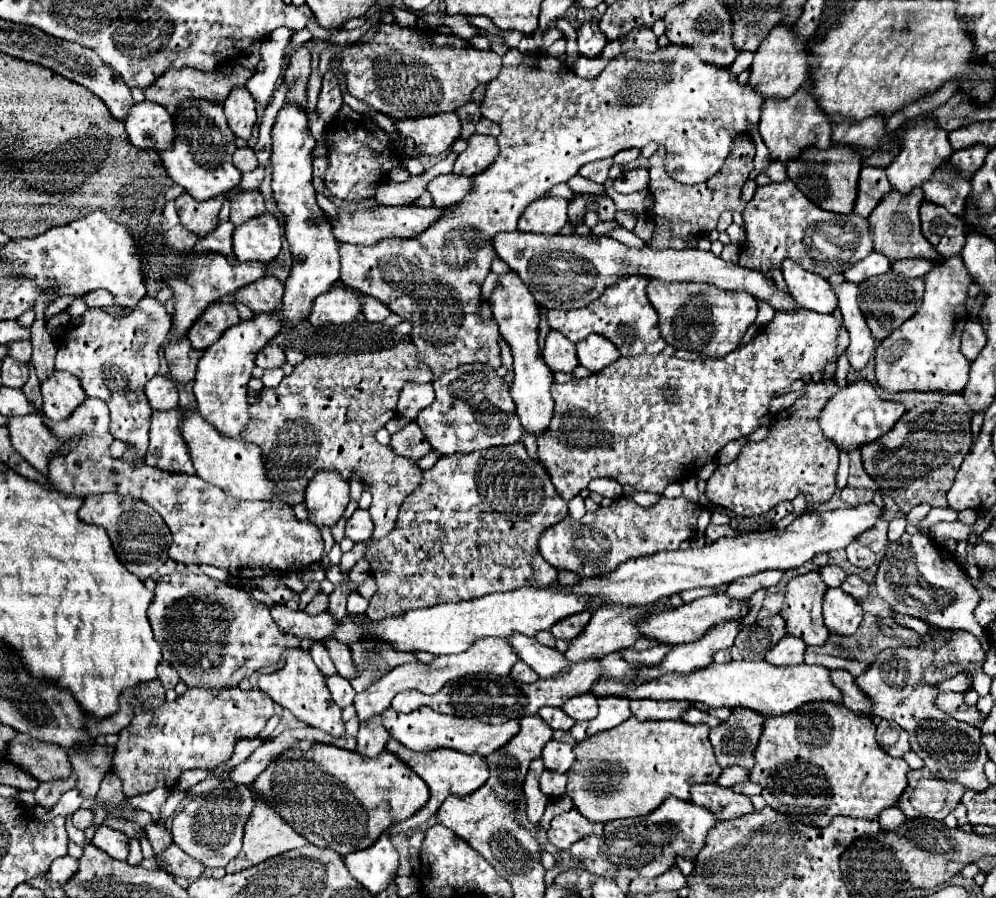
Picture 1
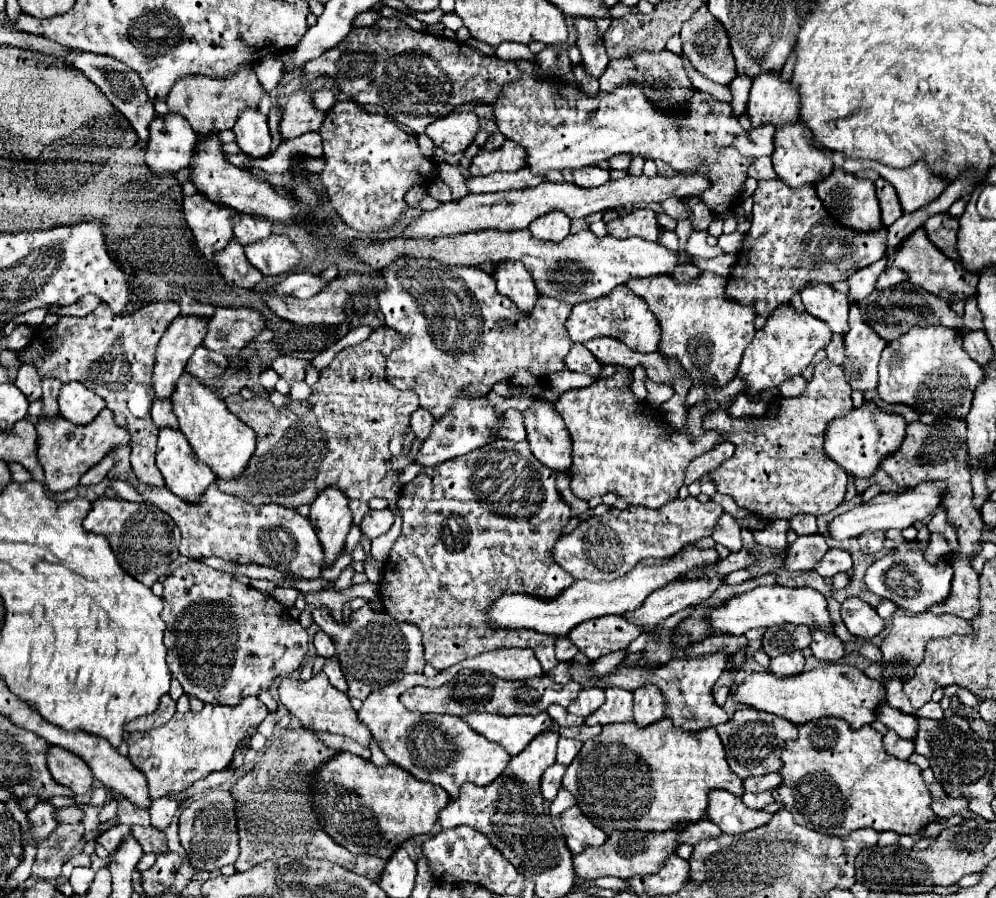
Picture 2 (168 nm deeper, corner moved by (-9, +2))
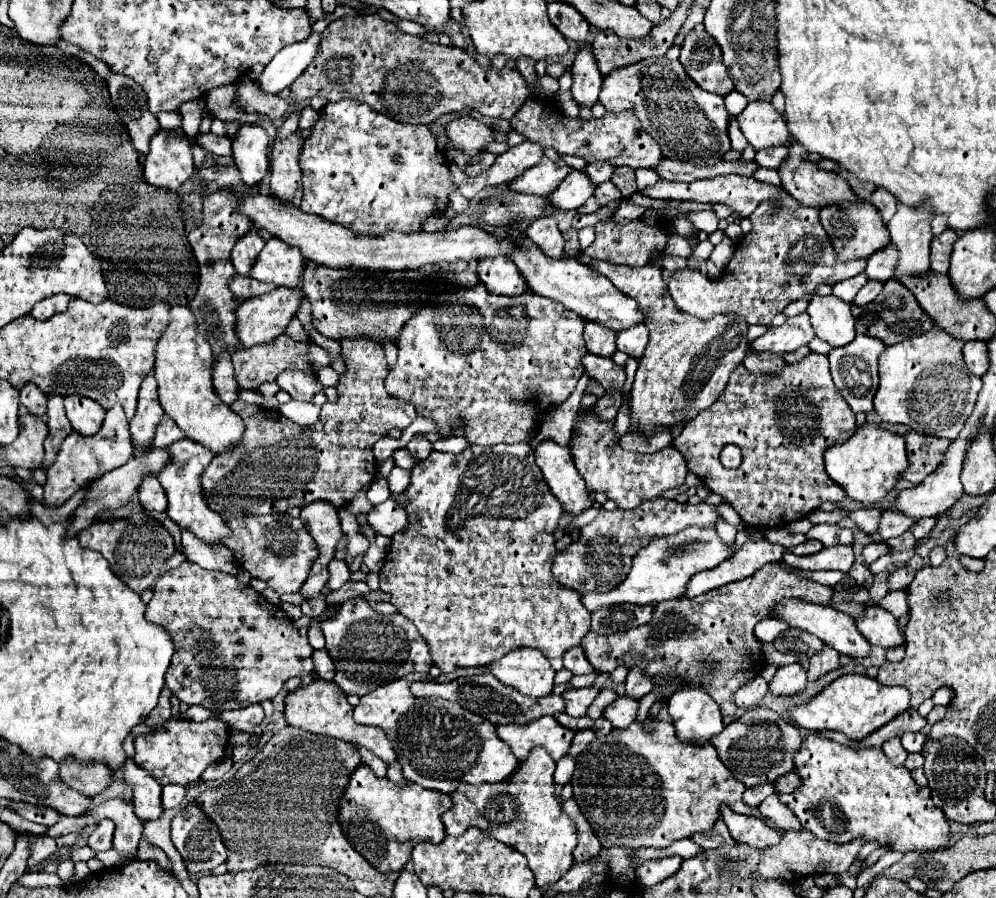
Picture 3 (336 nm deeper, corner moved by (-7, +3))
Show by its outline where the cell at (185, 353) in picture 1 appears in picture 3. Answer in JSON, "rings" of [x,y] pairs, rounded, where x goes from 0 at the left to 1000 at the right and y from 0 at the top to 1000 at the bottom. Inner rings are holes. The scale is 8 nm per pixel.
{"rings":[[[225,394],[221,399],[217,399],[215,403],[215,432],[217,439],[223,443],[225,450],[235,450],[239,445],[239,425],[235,423],[235,410],[231,403],[231,394]]]}

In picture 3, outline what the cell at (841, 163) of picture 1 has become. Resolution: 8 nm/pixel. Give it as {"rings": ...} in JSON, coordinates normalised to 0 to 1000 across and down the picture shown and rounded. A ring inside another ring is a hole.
{"rings":[[[873,225],[863,227],[847,227],[847,229],[829,229],[823,234],[823,249],[827,252],[829,261],[833,263],[833,272],[845,292],[873,287],[878,281],[886,278],[894,269],[894,261],[886,249],[882,234]]]}

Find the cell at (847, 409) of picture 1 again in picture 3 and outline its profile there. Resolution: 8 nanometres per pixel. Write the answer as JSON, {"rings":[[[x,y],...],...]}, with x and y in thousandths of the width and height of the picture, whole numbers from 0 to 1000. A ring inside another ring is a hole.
{"rings":[[[869,472],[867,477],[859,479],[853,490],[847,494],[835,497],[829,503],[829,526],[833,535],[837,535],[847,548],[865,561],[882,561],[890,555],[890,550],[902,539],[906,526],[912,521],[908,488],[894,483],[878,472]]]}

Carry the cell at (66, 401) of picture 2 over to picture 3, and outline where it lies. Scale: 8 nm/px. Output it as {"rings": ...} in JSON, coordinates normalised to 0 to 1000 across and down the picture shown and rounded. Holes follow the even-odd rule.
{"rings":[[[66,441],[64,454],[74,481],[80,481],[82,486],[94,486],[100,479],[106,461],[98,448],[84,441]]]}

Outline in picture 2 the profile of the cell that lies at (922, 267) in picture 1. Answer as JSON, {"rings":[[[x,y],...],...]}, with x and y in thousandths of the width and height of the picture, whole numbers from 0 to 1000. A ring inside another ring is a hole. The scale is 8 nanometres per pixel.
{"rings":[[[892,297],[884,308],[882,308],[882,315],[880,315],[880,322],[894,322],[906,313],[912,311],[912,304],[904,304],[904,300],[896,300]]]}

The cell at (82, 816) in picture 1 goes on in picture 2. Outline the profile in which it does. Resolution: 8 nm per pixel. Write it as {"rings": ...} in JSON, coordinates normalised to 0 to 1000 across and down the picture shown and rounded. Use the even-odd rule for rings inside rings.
{"rings":[[[62,899],[62,901],[56,901],[56,912],[60,916],[80,916],[84,912],[84,903],[78,901],[78,899]]]}

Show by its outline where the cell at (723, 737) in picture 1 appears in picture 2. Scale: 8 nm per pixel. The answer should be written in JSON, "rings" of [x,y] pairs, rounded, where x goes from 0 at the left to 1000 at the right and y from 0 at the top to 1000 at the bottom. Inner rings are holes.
{"rings":[[[747,787],[747,790],[739,792],[737,798],[731,805],[721,807],[719,814],[727,827],[731,852],[743,867],[747,867],[751,863],[769,863],[769,861],[781,859],[785,852],[783,834],[787,832],[787,827],[791,823],[799,823],[799,818],[801,818],[799,807],[795,807],[787,798],[759,792],[755,787]]]}

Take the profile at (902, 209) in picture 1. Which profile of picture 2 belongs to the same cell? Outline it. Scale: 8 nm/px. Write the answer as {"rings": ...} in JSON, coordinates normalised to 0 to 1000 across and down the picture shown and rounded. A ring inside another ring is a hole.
{"rings":[[[922,253],[920,257],[916,257],[916,264],[912,264],[912,268],[908,268],[908,273],[904,273],[904,277],[900,277],[900,282],[896,282],[896,286],[890,286],[890,288],[892,288],[894,297],[908,300],[918,317],[924,317],[926,322],[930,322],[950,335],[954,333],[960,337],[962,333],[970,333],[980,326],[982,306],[972,304],[972,300],[968,300],[968,295],[964,295],[964,291],[948,286],[948,282],[944,282],[944,277],[940,277],[940,273],[936,273],[936,268],[932,268],[928,253]]]}

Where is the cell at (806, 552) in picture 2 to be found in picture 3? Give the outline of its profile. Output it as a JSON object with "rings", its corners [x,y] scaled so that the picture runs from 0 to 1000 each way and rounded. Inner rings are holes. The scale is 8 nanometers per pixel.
{"rings":[[[809,601],[809,604],[805,604],[803,608],[797,610],[797,617],[801,617],[801,619],[813,619],[813,617],[823,615],[825,610],[827,610],[827,608],[825,608],[823,601]]]}

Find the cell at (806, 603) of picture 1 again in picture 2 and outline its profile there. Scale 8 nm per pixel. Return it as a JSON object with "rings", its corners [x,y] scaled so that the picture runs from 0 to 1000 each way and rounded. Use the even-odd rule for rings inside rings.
{"rings":[[[815,700],[813,723],[825,736],[841,736],[847,729],[847,718],[839,705],[827,705],[827,700]]]}

